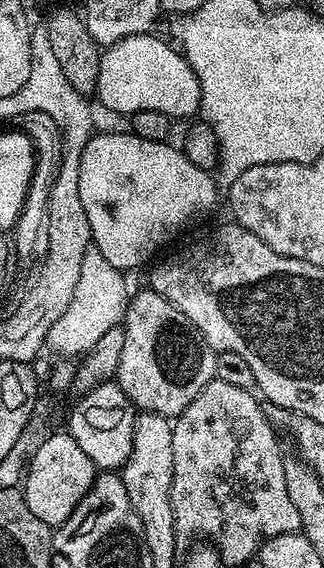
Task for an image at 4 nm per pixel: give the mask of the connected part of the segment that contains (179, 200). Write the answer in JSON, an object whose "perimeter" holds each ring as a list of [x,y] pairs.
{"perimeter":[[[100,134],[88,139],[80,153],[78,196],[86,212],[95,249],[121,272],[136,268],[152,257],[195,214],[216,202],[213,175],[199,170],[168,142],[142,140],[138,135]]]}

